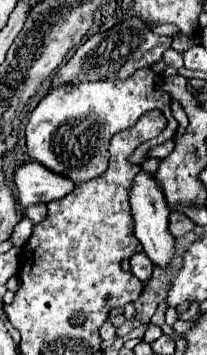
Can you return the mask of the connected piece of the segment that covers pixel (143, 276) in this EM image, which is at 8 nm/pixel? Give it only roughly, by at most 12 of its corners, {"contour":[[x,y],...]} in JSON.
{"contour":[[144,251],[130,257],[130,269],[140,281],[150,277],[154,265]]}

